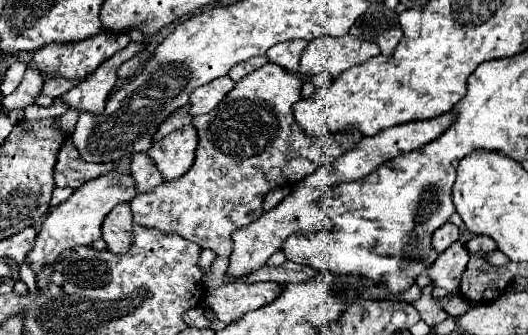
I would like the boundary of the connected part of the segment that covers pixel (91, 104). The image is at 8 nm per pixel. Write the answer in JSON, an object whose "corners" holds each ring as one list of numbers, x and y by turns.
{"corners":[[131,41,117,55,113,55,111,59,101,63,95,69,93,75,89,75,85,81,81,81,81,85,73,87,71,91,67,91,63,95,67,105,73,107,73,109,79,109,79,111,101,113,101,109,105,109,105,101,107,101,109,93,113,91,113,87,117,83,119,65,125,63,127,59,131,59,133,55,137,55,143,49,145,49,145,41,143,43,133,43]]}

